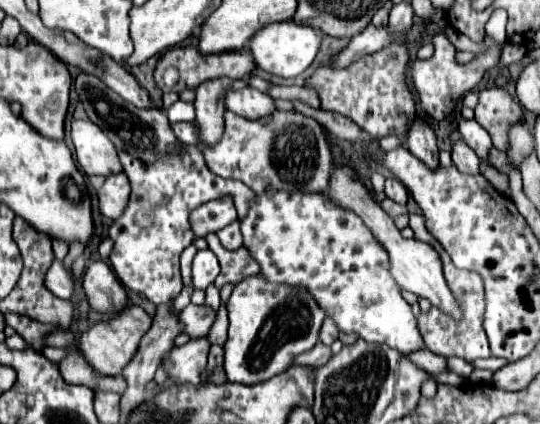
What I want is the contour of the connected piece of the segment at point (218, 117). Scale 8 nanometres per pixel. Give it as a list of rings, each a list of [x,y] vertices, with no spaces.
[[[218,77],[204,81],[196,87],[196,123],[202,129],[202,137],[206,145],[214,145],[222,135],[222,115],[226,111],[224,107],[224,93],[230,89],[242,89],[246,87],[246,81],[234,81],[228,77]]]

